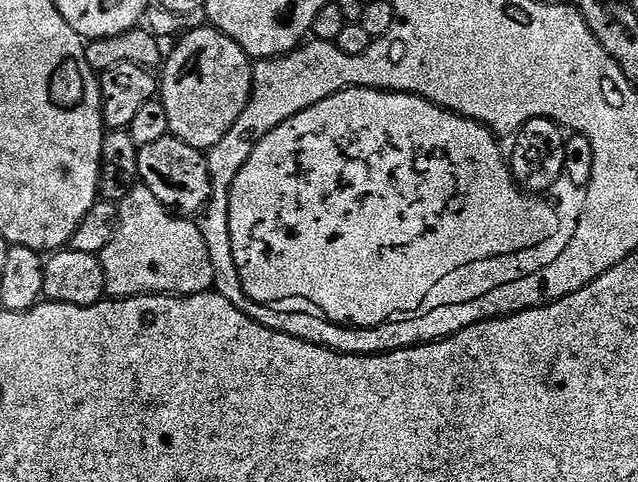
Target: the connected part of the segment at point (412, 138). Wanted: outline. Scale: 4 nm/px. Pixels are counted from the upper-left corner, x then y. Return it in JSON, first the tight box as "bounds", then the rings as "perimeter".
{"bounds":[230,88,557,328],"perimeter":[[[346,88],[343,92],[337,92],[328,98],[324,98],[324,102],[316,102],[316,106],[308,106],[308,110],[304,110],[300,114],[288,118],[280,126],[276,126],[276,130],[272,130],[268,134],[268,138],[264,138],[258,143],[256,150],[252,150],[252,158],[248,158],[248,162],[244,162],[244,170],[240,170],[240,174],[236,174],[236,182],[232,182],[232,190],[230,191],[232,258],[236,258],[236,270],[240,274],[240,282],[244,286],[248,298],[252,298],[261,304],[276,304],[291,300],[292,298],[304,298],[332,322],[346,324],[350,328],[371,328],[377,324],[384,324],[387,320],[401,317],[403,314],[413,313],[415,310],[421,308],[422,303],[426,301],[426,295],[434,289],[436,282],[440,282],[446,277],[447,272],[460,270],[461,265],[468,265],[476,259],[485,259],[485,256],[515,251],[518,248],[537,243],[538,240],[542,240],[545,236],[554,232],[554,228],[557,228],[557,220],[554,220],[554,214],[550,208],[544,207],[543,204],[536,204],[534,200],[523,199],[523,196],[519,196],[518,193],[514,192],[511,179],[507,176],[501,157],[498,156],[500,151],[501,149],[496,149],[494,141],[490,140],[490,136],[487,136],[486,132],[483,132],[481,128],[474,127],[474,124],[468,117],[458,116],[454,112],[449,112],[446,108],[440,107],[438,104],[428,102],[419,96],[412,96],[409,92],[392,92],[376,88]]]}

